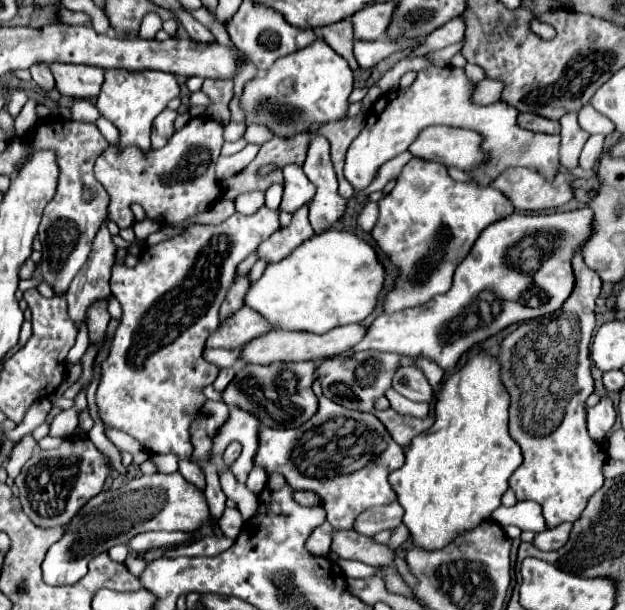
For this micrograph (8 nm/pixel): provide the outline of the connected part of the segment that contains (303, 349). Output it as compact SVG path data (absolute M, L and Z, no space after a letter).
M354 323L354 325L344 325L344 327L334 327L332 331L324 333L324 335L316 335L310 331L284 331L284 329L274 329L268 331L266 335L252 339L250 343L244 345L242 349L242 357L240 361L250 361L250 363L258 363L258 365L268 365L272 361L320 361L320 359L328 359L328 357L336 357L342 355L344 351L352 349L356 343L360 343L360 339L366 335L366 325L362 323Z

